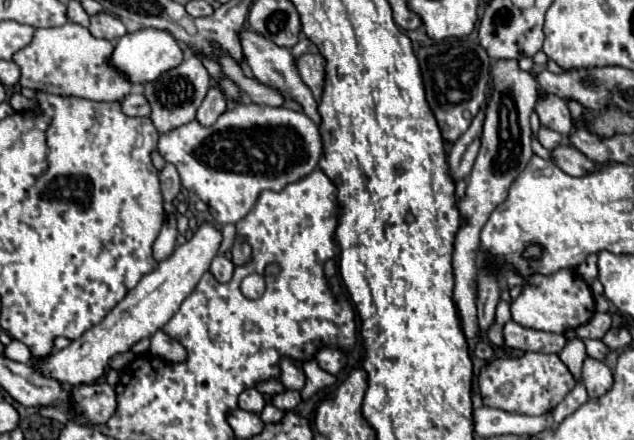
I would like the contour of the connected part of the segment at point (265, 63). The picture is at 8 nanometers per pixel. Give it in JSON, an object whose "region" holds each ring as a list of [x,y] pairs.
{"region":[[[243,30],[243,32],[239,32],[239,40],[241,40],[243,56],[245,56],[247,64],[249,64],[251,70],[253,70],[253,76],[255,76],[259,82],[263,82],[263,84],[267,84],[267,86],[279,90],[285,98],[291,98],[291,100],[299,102],[299,104],[305,108],[305,114],[307,114],[315,124],[319,124],[317,104],[315,104],[315,100],[313,100],[311,90],[301,82],[299,74],[297,74],[297,68],[295,68],[295,58],[291,56],[291,52],[289,52],[287,48],[279,48],[275,42],[267,40],[265,36],[259,36],[255,30]]]}

